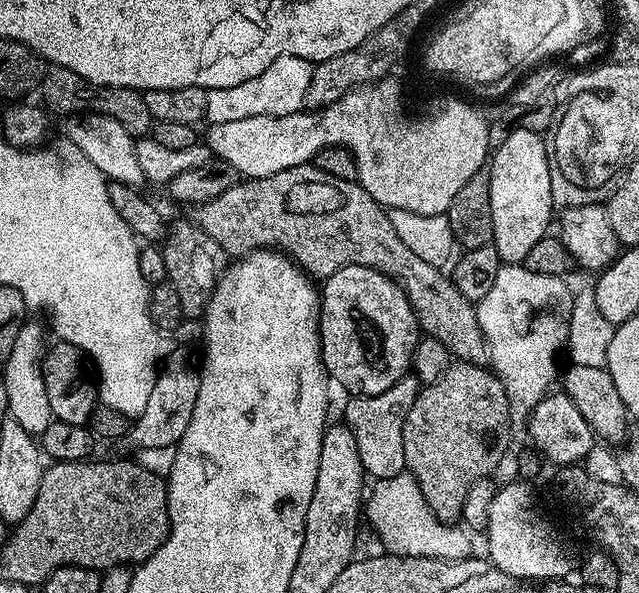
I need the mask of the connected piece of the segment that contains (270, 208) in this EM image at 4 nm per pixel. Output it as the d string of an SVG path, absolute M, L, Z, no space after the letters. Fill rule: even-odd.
M305 164L286 168L286 172L274 172L274 176L238 180L226 188L222 196L214 196L214 200L195 207L194 214L196 225L202 228L202 232L206 232L206 236L215 240L228 256L252 254L258 248L275 248L287 254L313 280L329 278L347 266L365 266L382 271L389 278L395 279L404 290L412 311L416 313L421 331L427 337L446 344L453 359L477 364L485 361L484 333L482 328L478 328L475 305L468 302L462 292L458 292L447 273L440 274L440 266L431 266L422 260L422 256L414 256L414 252L410 252L410 248L398 240L394 224L390 224L388 219L388 210L376 203L374 196L370 196L370 192L366 192L366 188L362 188L359 182L338 180L314 164Z

